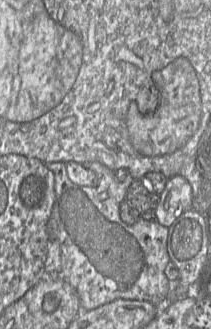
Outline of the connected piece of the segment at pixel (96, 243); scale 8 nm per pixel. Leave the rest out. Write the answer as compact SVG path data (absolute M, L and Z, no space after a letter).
M86 162L82 165L96 174L98 183L96 186L80 186L68 178L66 163L44 164L54 174L55 201L51 217L58 226L60 277L76 290L81 310L91 310L116 299L143 300L156 307L164 306L169 292L169 280L164 271L171 262L167 251L169 229L157 221L140 217L132 225L124 223L120 218L120 204L126 198L127 190L134 179L128 176L125 182L119 182L110 168L99 162Z

